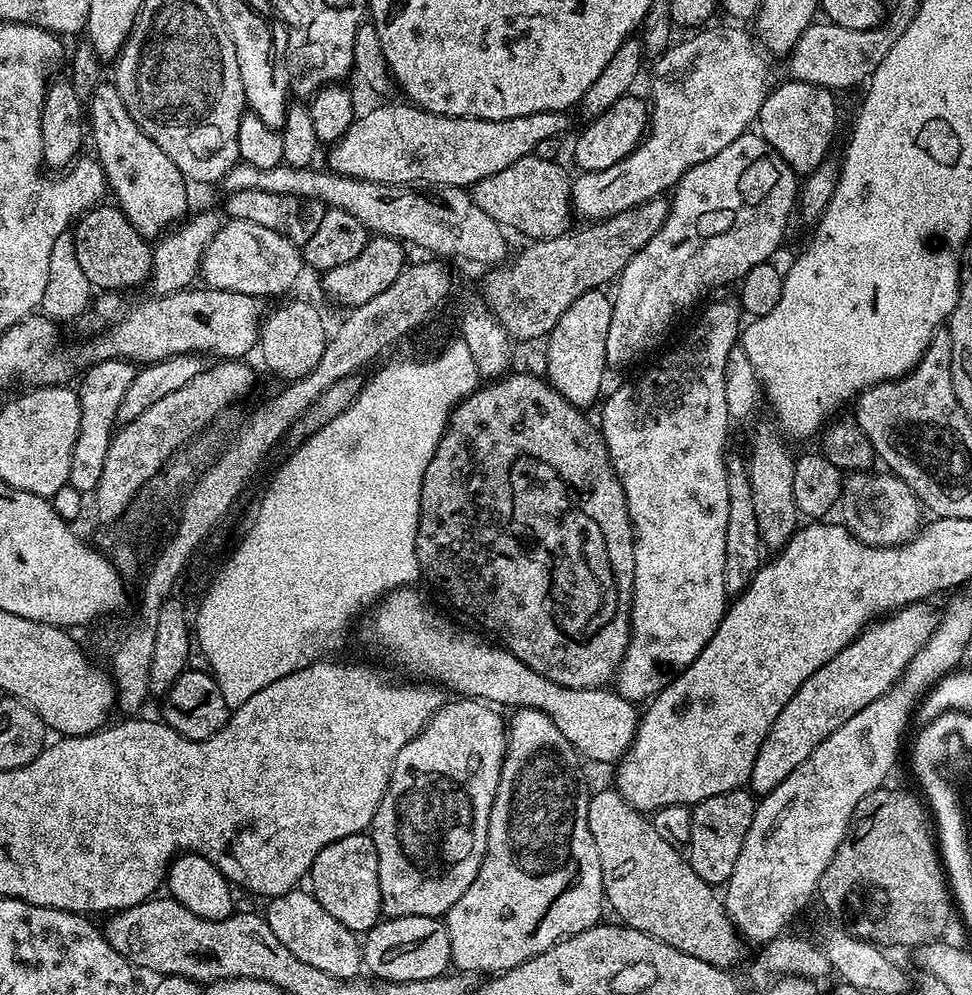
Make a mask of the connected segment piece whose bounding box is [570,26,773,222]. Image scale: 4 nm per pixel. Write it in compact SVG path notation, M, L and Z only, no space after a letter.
M704 26L699 30L693 31L689 40L677 39L675 43L669 46L660 56L655 57L652 68L652 104L650 100L650 127L641 140L640 145L626 158L622 158L618 162L614 162L614 166L610 166L606 170L598 170L597 172L581 171L580 177L571 181L572 195L570 204L573 209L576 208L584 216L589 216L589 221L599 222L606 220L610 216L617 216L619 212L625 212L631 208L635 208L638 204L645 204L648 200L655 200L663 197L669 190L675 189L676 184L682 178L682 174L686 174L686 170L690 170L694 166L698 166L698 162L704 162L706 158L712 158L714 154L718 154L718 150L726 150L726 146L730 146L730 142L734 142L734 138L738 138L743 132L749 131L757 123L760 115L760 107L762 102L768 97L772 80L772 68L768 65L770 59L769 53L751 35L747 36L743 32L743 27L732 26L736 28L712 28L713 26Z

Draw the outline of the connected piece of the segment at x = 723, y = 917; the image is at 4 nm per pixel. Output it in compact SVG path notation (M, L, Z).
M608 786L601 792L593 791L588 797L588 825L590 826L590 834L594 838L594 846L598 846L598 862L602 862L602 882L604 883L604 899L607 907L617 912L619 919L625 925L634 930L642 930L646 934L650 934L654 938L658 938L662 942L666 942L666 946L674 946L674 950L682 950L682 954L690 954L690 958L702 958L702 962L710 962L710 966L718 966L719 968L728 970L740 960L740 955L746 947L745 941L742 939L736 927L732 925L732 920L728 917L728 911L724 908L724 901L721 893L717 891L711 884L707 884L702 878L698 878L698 874L694 874L694 870L686 859L685 853L681 851L677 845L665 842L658 830L654 830L651 819L645 813L638 811L634 806L630 806L630 802L626 802L626 798L622 798L615 787Z

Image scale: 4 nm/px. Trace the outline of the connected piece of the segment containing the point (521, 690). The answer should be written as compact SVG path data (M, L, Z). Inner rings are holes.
M415 587L398 588L394 592L389 592L371 609L372 617L368 620L368 629L364 636L372 644L377 644L394 663L400 668L413 668L416 672L425 672L425 677L439 682L441 685L448 684L447 691L460 698L479 698L492 706L505 704L508 710L517 708L536 708L542 714L546 714L562 730L562 738L566 738L573 749L581 757L588 760L597 760L600 764L611 765L619 762L626 753L628 747L632 745L632 739L636 737L636 725L638 723L638 708L635 703L626 698L622 698L614 690L604 688L563 688L530 670L526 662L522 662L518 657L509 652L503 646L491 648L483 635L475 636L472 632L467 632L464 628L459 628L456 624L451 624L444 616L439 616L432 608L424 605L422 597L416 593Z

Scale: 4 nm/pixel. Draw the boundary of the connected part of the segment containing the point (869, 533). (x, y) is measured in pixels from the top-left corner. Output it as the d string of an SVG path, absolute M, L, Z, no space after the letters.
M887 470L876 471L854 472L844 476L844 488L840 491L838 505L839 519L844 527L867 544L891 546L907 541L922 527L922 505L900 476L893 476Z

